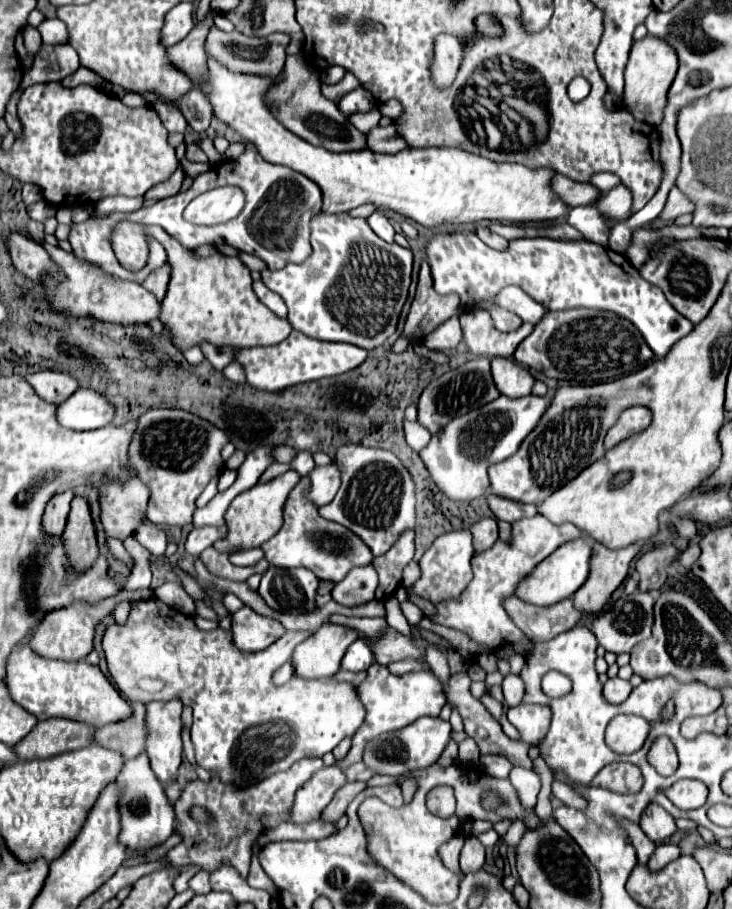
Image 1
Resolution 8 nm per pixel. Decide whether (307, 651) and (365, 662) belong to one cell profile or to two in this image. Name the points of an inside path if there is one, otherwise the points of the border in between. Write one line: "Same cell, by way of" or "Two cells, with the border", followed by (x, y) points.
Two cells, with the border (341, 669), (342, 658), (344, 657), (344, 654), (347, 652), (347, 649), (350, 647), (350, 644), (353, 644), (357, 639), (359, 639)

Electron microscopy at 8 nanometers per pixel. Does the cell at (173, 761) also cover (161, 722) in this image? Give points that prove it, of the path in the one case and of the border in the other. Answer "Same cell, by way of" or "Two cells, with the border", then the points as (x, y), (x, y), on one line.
Same cell, by way of (170, 761)

